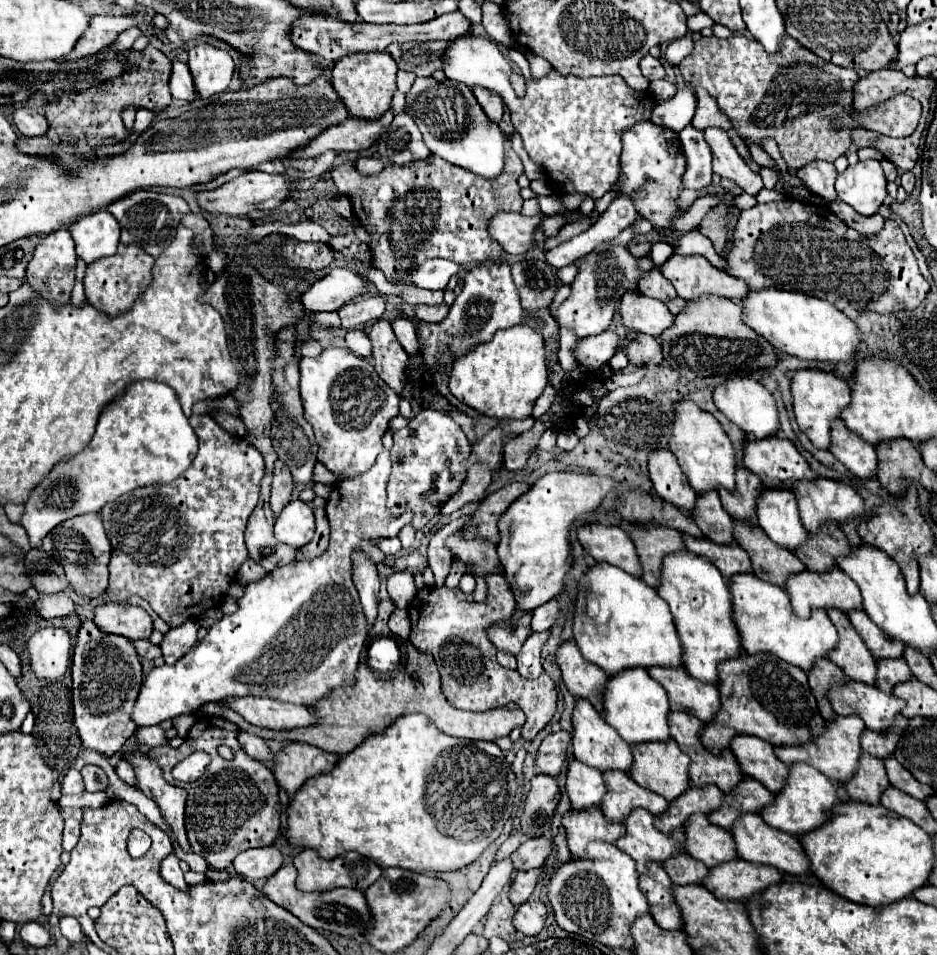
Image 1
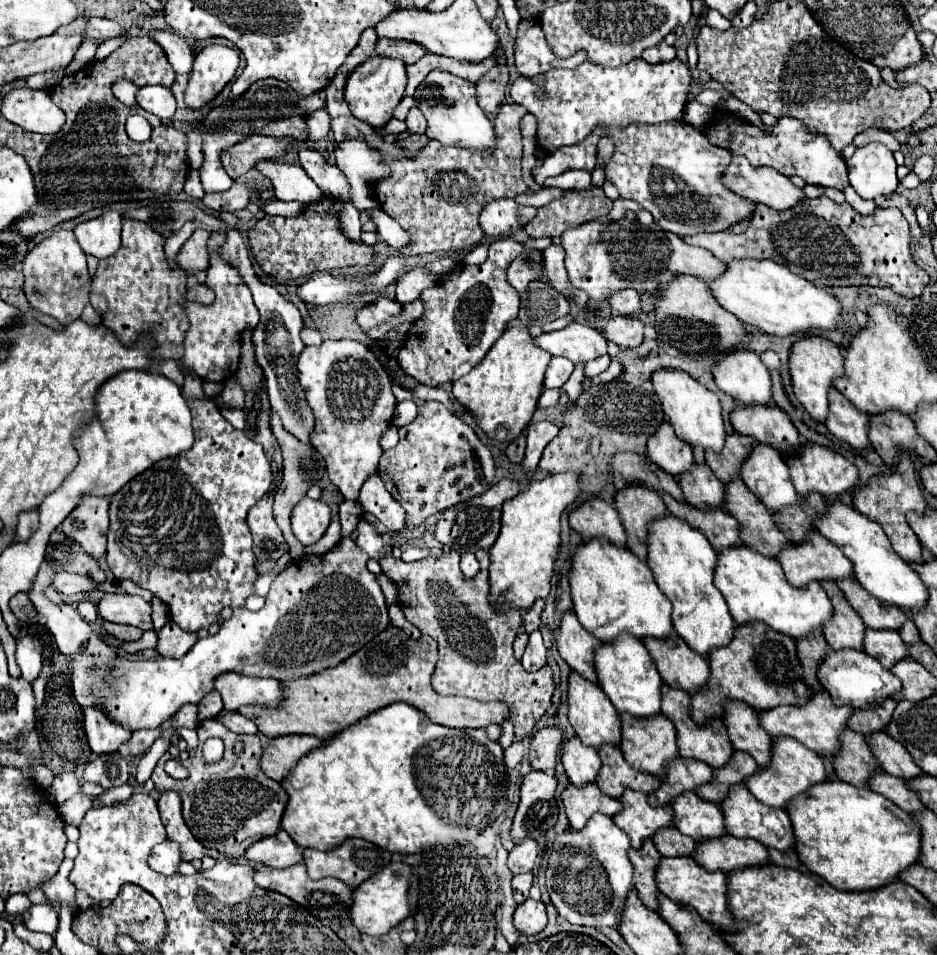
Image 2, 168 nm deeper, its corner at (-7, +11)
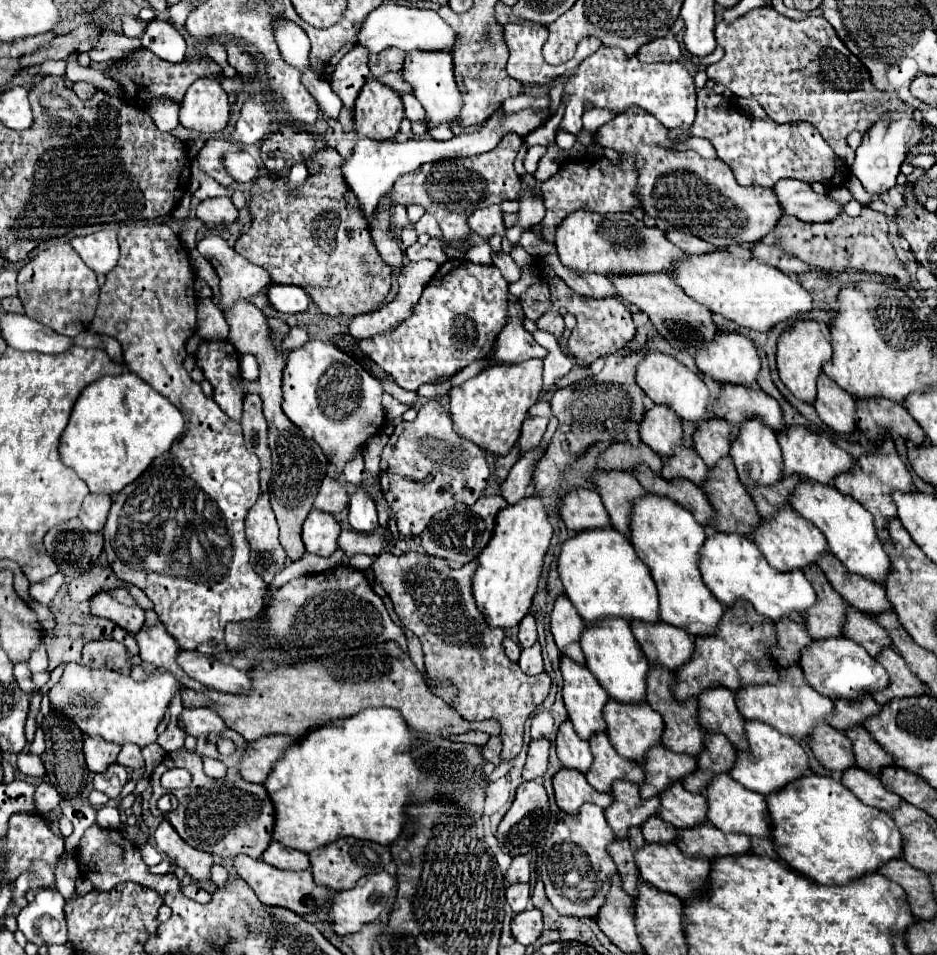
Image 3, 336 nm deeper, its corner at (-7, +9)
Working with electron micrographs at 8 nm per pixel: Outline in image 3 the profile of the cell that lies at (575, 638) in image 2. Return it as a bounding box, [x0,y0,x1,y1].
[551,595,585,665]

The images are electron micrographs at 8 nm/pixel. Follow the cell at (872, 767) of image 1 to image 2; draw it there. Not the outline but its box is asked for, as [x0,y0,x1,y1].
[833,729,877,787]

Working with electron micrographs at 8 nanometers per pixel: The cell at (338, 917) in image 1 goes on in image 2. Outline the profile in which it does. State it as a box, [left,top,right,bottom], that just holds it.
[253,863,353,919]

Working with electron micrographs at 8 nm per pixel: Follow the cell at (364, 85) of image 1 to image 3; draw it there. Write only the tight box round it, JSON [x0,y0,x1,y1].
[353,79,405,139]

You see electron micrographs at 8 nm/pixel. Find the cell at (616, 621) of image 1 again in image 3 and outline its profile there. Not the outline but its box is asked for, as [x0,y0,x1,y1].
[559,527,661,625]

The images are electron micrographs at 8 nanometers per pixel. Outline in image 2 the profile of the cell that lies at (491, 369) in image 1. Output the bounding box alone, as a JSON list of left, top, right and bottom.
[453,323,551,443]

